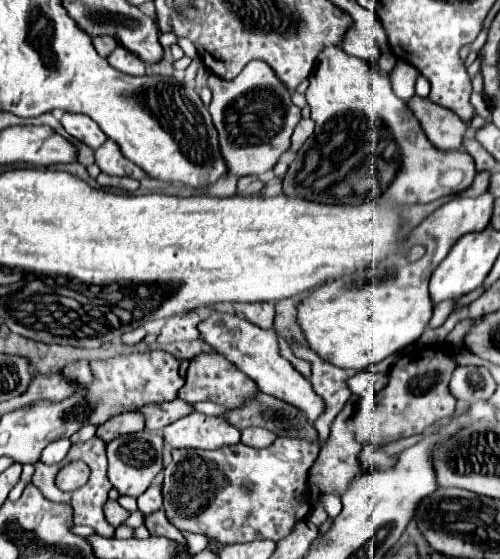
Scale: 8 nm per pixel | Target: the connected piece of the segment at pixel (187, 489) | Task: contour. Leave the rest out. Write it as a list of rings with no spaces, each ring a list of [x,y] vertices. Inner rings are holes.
[[[278,437],[266,449],[252,449],[244,443],[216,451],[172,449],[172,461],[164,467],[164,511],[170,523],[182,531],[202,533],[220,543],[250,543],[256,539],[280,541],[288,537],[298,521],[310,515],[312,501],[308,501],[308,469],[318,457],[320,445]]]

